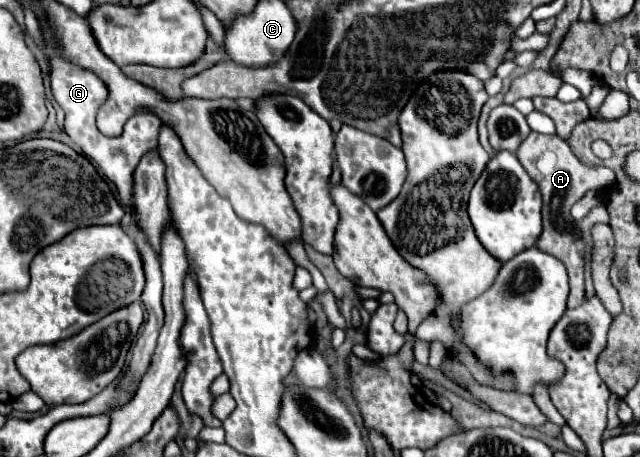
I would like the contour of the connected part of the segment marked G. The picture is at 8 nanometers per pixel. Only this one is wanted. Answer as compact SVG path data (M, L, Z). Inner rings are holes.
M42 24L42 38L44 38L44 46L50 54L50 62L52 62L52 76L50 76L50 90L54 100L58 102L58 106L64 110L66 114L66 124L64 130L66 134L82 148L82 152L92 158L102 174L114 182L114 186L120 192L120 202L128 208L128 190L132 190L132 170L136 170L140 158L144 154L148 154L148 150L156 150L158 148L158 132L160 132L160 120L146 112L146 114L134 114L126 124L124 124L124 132L122 136L116 138L108 138L104 136L98 128L96 128L96 112L100 108L100 104L104 104L106 100L106 86L104 82L100 82L100 78L96 78L96 74L92 74L90 70L84 70L80 66L74 66L70 62L66 62L60 52L54 48L52 44L52 34L50 30Z

